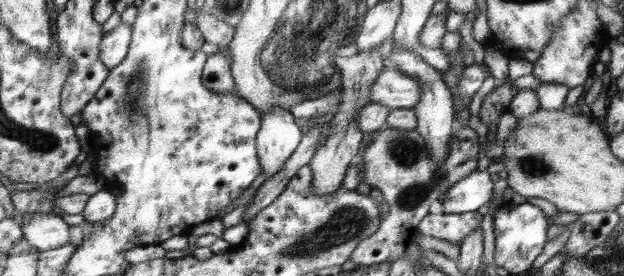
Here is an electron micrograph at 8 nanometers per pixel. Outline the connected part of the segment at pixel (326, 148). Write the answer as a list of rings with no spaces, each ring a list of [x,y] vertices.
[[[380,49],[373,51],[359,51],[350,57],[336,56],[334,58],[336,69],[342,75],[341,103],[337,105],[337,111],[331,119],[331,129],[327,139],[320,143],[315,155],[308,163],[313,169],[312,183],[316,185],[317,195],[329,195],[337,192],[343,184],[345,173],[349,166],[356,161],[356,155],[360,151],[361,142],[364,141],[365,134],[359,131],[357,125],[357,112],[369,103],[369,92],[372,85],[377,81],[379,74],[383,72],[383,59]]]

